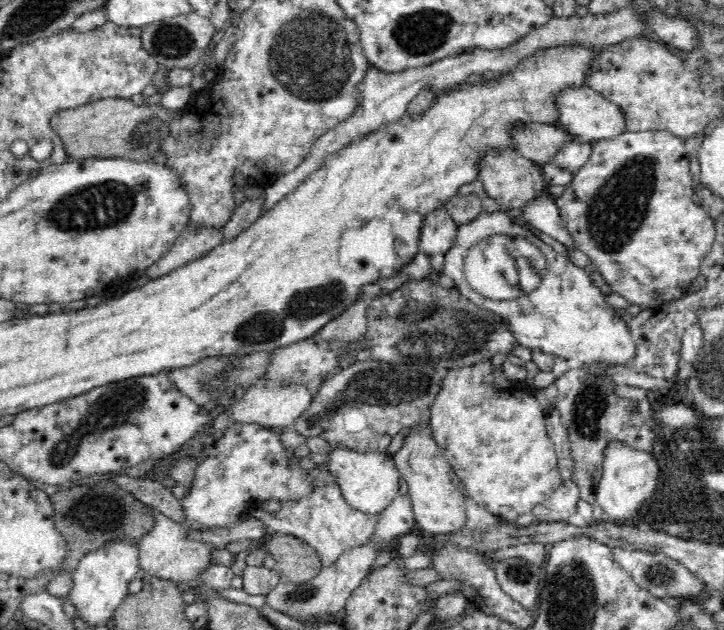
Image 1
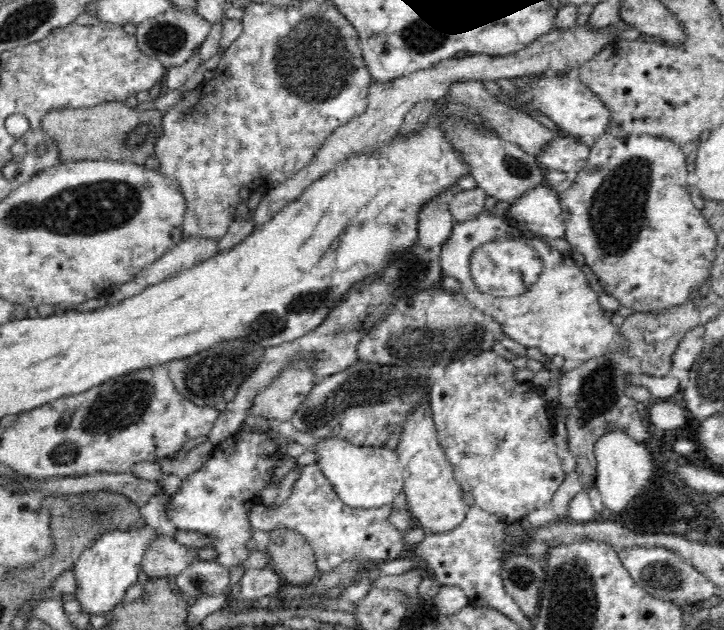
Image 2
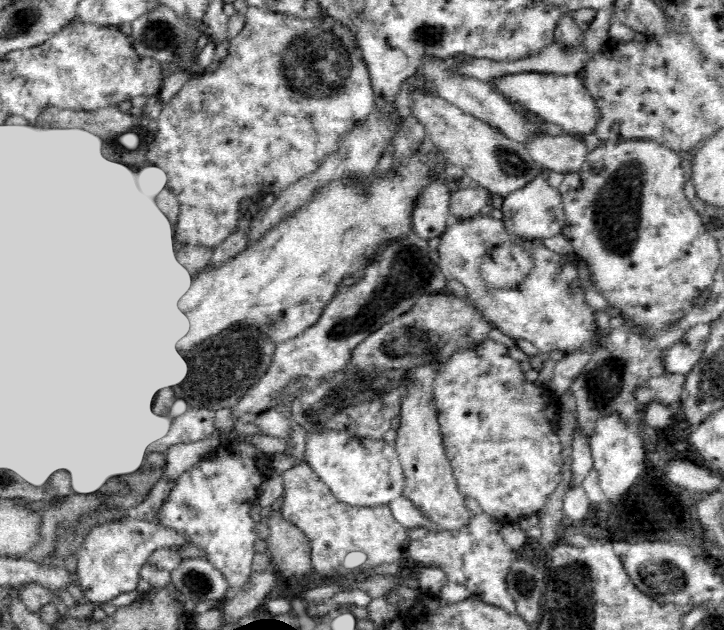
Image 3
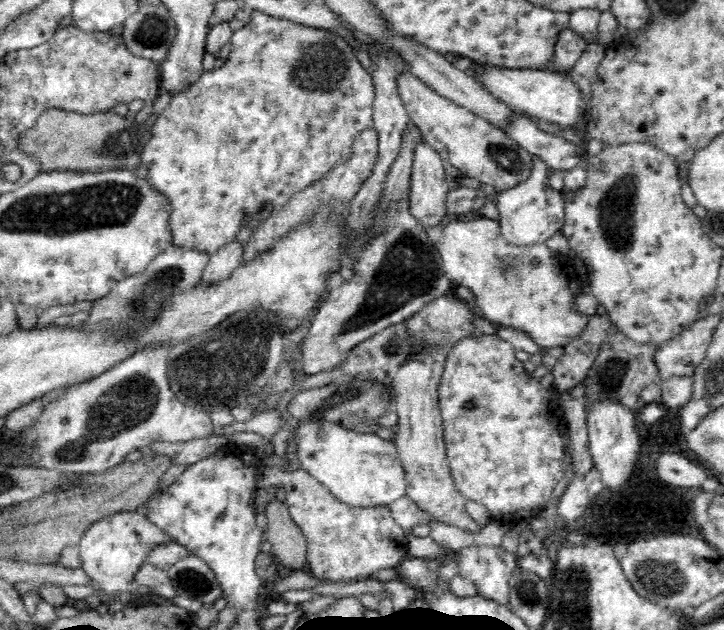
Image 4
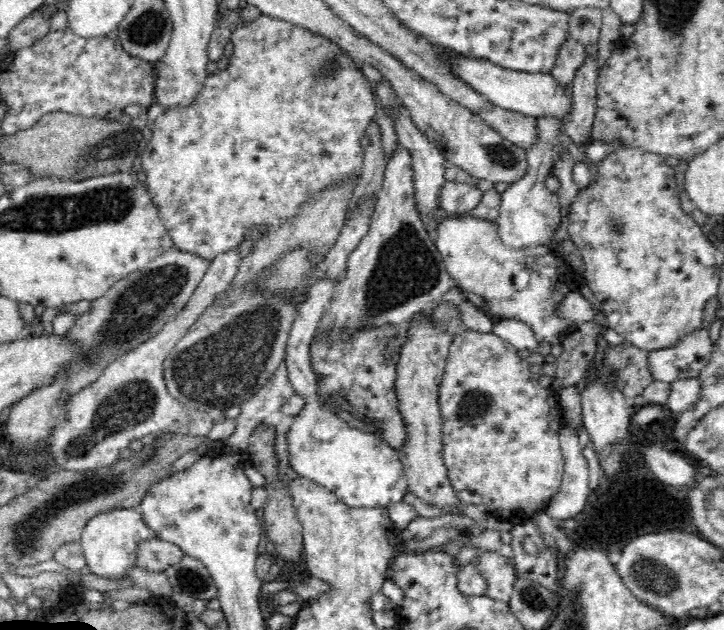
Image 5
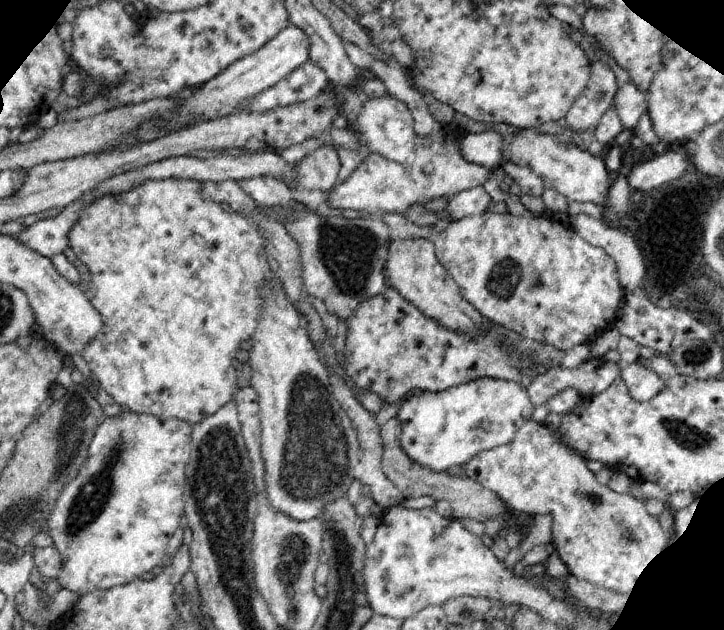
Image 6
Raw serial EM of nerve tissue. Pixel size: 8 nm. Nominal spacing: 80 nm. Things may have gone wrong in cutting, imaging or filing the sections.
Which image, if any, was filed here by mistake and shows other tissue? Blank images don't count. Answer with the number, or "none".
none

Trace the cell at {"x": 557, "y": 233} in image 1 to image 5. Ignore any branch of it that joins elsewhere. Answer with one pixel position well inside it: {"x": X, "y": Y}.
{"x": 530, "y": 214}

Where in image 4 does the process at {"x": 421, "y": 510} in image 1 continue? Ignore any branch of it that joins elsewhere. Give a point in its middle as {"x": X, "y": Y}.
{"x": 429, "y": 481}

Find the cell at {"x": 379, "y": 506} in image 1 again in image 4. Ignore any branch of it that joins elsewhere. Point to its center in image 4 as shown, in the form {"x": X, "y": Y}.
{"x": 362, "y": 470}

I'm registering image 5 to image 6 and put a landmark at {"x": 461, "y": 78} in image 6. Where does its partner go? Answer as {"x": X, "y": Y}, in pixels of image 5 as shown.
{"x": 610, "y": 248}

